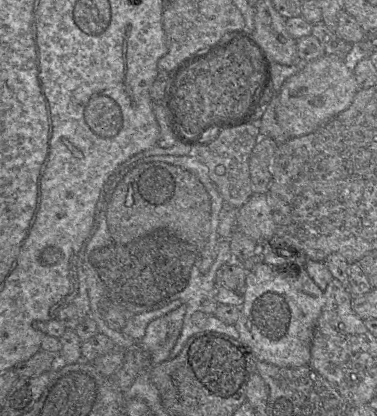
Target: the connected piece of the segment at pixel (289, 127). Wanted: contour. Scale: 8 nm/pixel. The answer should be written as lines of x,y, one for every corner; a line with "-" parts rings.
324,54
303,62
300,70
282,84
276,106
277,121
290,138
310,134
346,110
358,90
353,71
341,58

